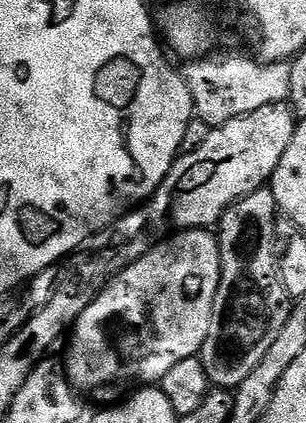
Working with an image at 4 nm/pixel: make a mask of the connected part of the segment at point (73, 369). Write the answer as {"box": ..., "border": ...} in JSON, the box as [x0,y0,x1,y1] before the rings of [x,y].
{"box":[65,230,221,405],"border":[[[210,230],[181,231],[164,239],[163,242],[157,244],[153,249],[149,249],[149,253],[145,253],[145,257],[141,257],[141,261],[133,261],[133,265],[129,265],[120,275],[116,275],[111,280],[111,284],[99,294],[97,301],[93,301],[93,305],[89,305],[89,309],[85,309],[85,313],[81,313],[81,317],[75,322],[74,327],[71,328],[69,332],[71,344],[67,347],[65,370],[67,379],[72,387],[84,396],[92,395],[97,402],[103,403],[99,405],[111,405],[116,402],[116,399],[114,393],[107,387],[113,386],[114,383],[155,385],[165,377],[165,373],[169,373],[169,369],[173,369],[173,365],[178,365],[180,361],[185,361],[186,359],[196,358],[202,352],[205,341],[209,337],[209,325],[213,321],[213,301],[217,297],[220,281],[221,257],[219,256],[219,241]]]}

